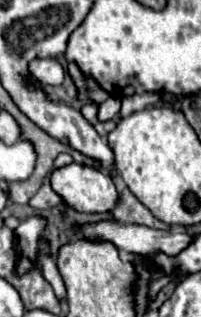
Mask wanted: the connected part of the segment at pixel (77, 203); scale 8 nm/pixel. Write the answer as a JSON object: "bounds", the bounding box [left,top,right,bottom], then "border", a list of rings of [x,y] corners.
{"bounds":[50,164,118,212],"border":[[[68,164],[52,170],[50,184],[62,202],[76,212],[108,212],[118,202],[116,186],[108,172]]]}

